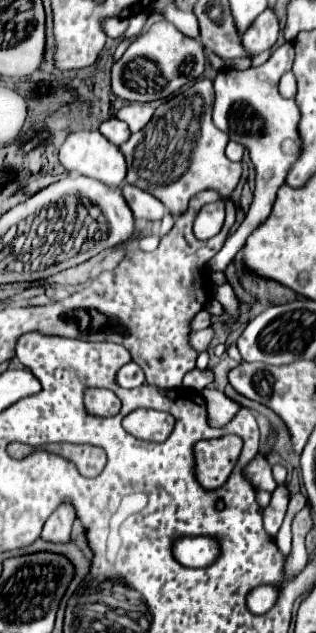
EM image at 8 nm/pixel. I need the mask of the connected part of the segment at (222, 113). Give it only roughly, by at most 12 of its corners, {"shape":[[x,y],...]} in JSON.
{"shape":[[292,43],[214,79],[214,125],[250,151],[254,201],[208,263],[226,271],[298,159],[300,111],[278,93]]}

